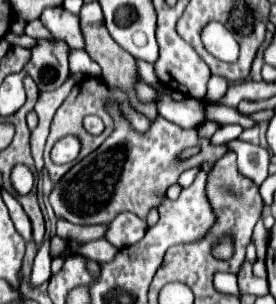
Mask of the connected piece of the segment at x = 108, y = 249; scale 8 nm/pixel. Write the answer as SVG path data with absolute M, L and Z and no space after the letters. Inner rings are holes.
M105 238L90 241L78 250L78 253L100 263L106 263L115 257L118 249Z

